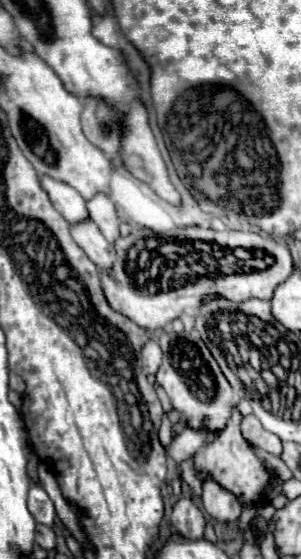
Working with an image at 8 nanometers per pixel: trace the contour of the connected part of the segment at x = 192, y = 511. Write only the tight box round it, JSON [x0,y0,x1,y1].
[172,499,206,539]

